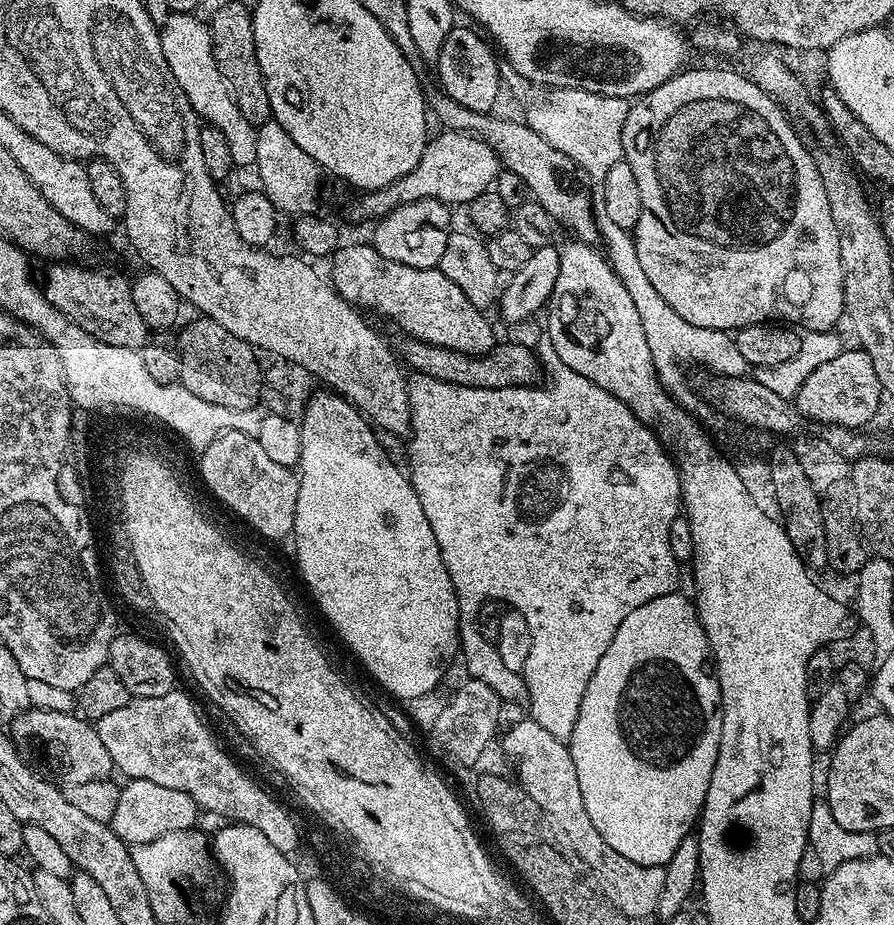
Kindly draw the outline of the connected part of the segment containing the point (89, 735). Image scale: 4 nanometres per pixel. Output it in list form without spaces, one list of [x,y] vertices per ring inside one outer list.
[[[39,706],[33,707],[32,720],[30,710],[24,712],[10,728],[12,743],[25,757],[31,758],[36,752],[36,740],[46,740],[56,743],[56,754],[60,758],[70,759],[71,779],[75,783],[94,782],[95,780],[107,780],[113,775],[114,765],[102,738],[98,734],[95,723],[89,722],[79,715],[67,716],[64,712],[43,712]]]

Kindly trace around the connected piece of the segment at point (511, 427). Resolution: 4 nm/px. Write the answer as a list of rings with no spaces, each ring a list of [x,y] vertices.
[[[547,338],[541,339],[538,355],[541,361],[548,363],[549,360],[552,363],[549,368],[547,365],[547,375],[549,372],[552,376],[560,376],[549,388],[529,386],[486,390],[454,386],[429,376],[413,375],[408,380],[412,430],[407,441],[407,471],[418,494],[418,502],[422,502],[422,511],[430,521],[430,530],[434,530],[434,538],[438,538],[442,562],[446,562],[450,582],[454,582],[461,621],[475,621],[476,612],[488,600],[498,600],[526,618],[530,626],[530,658],[526,658],[522,679],[528,683],[528,704],[532,707],[530,716],[538,722],[538,726],[542,726],[542,730],[567,742],[572,737],[574,722],[582,706],[582,694],[586,694],[586,686],[590,686],[590,674],[594,674],[598,658],[606,654],[606,646],[610,646],[614,634],[618,634],[618,626],[622,626],[626,614],[638,610],[638,606],[646,606],[646,602],[654,602],[654,598],[662,594],[677,591],[679,584],[676,583],[680,580],[682,568],[674,558],[674,550],[670,550],[670,526],[682,512],[680,470],[669,449],[661,443],[661,437],[653,435],[646,428],[632,428],[632,415],[620,401],[615,400],[614,394],[602,390],[602,386],[594,386],[590,378],[582,378],[582,374],[561,364],[554,346]]]

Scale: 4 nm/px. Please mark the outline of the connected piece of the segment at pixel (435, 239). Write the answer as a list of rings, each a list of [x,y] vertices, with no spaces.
[[[419,200],[403,204],[388,216],[379,217],[376,229],[372,232],[372,247],[390,262],[415,268],[435,268],[440,263],[442,254],[446,254],[446,242],[452,237],[453,209],[440,200]]]

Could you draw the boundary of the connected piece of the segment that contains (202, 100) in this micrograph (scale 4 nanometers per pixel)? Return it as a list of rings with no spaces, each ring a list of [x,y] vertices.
[[[174,12],[160,28],[162,54],[170,74],[182,86],[182,94],[190,98],[190,106],[205,125],[222,130],[232,142],[232,162],[237,169],[251,169],[258,158],[257,125],[246,122],[238,102],[234,102],[228,84],[218,74],[218,62],[214,62],[212,49],[212,30],[207,23],[199,20],[199,15],[190,12]]]

